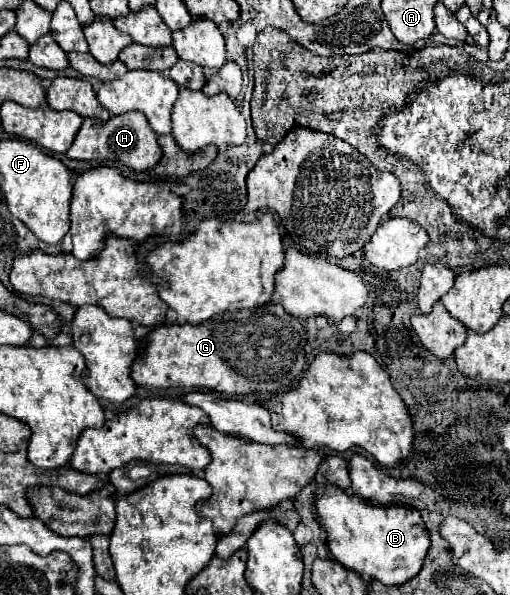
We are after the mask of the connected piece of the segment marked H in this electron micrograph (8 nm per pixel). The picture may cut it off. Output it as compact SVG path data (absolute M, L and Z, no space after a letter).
M138 110L110 118L108 122L96 118L84 118L74 144L66 152L68 158L76 160L120 160L134 170L150 170L162 158L162 148L158 146L158 136L150 128L146 116Z

